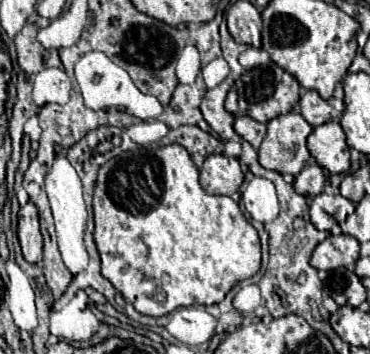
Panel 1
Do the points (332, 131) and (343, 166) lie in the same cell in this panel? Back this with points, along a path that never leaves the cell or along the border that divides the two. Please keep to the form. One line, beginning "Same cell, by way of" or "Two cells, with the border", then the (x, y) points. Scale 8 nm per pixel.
Same cell, by way of (333, 165)

